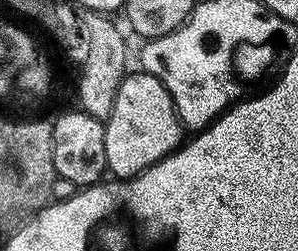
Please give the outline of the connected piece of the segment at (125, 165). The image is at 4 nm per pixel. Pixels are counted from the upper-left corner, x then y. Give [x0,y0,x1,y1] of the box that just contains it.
[104,72,184,180]

